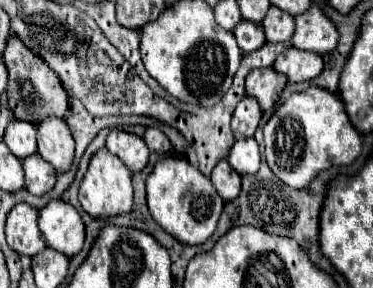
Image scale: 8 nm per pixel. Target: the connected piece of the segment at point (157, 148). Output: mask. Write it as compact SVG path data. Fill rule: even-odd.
M148 128L144 134L144 142L152 152L158 152L158 154L170 152L170 140L158 128Z

